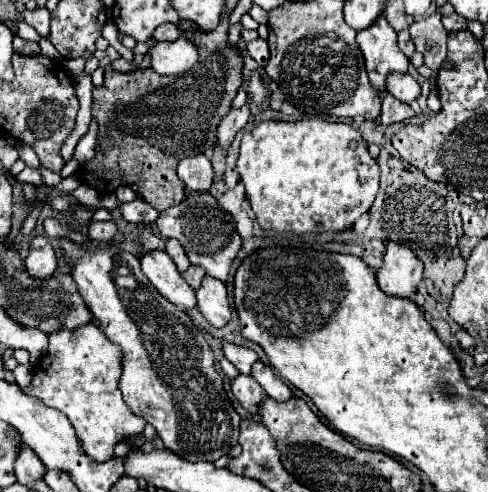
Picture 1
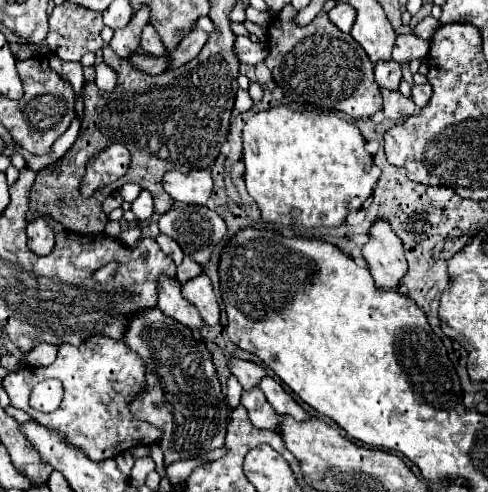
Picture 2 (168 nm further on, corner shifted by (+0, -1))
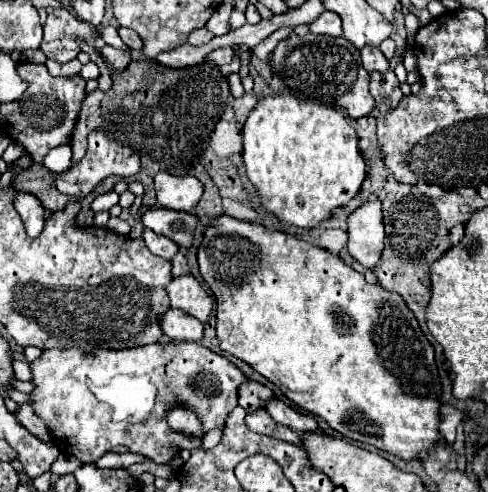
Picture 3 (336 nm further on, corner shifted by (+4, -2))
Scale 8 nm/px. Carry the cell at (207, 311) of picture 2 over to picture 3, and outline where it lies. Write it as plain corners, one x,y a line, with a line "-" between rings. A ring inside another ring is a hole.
194,276
174,278
166,290
170,296
172,308
180,308
180,310
192,314
202,324
208,320
212,306
214,306
214,300

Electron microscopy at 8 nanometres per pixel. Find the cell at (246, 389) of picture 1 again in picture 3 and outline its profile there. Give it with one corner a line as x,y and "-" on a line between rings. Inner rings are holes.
258,408
256,412
246,416
246,426
256,432
256,434
266,434
290,444
300,444
300,434
296,434
294,430
288,430
288,426
282,426
278,422
272,420
272,416
268,416
266,408

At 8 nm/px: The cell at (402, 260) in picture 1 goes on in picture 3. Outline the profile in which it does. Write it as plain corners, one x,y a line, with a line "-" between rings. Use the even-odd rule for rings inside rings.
366,202
348,218
348,252
364,268
374,270
384,250
384,222
380,202

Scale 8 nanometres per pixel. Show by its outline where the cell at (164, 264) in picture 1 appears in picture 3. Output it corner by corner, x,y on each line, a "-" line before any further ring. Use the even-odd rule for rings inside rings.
168,308
168,312
160,316
160,328
172,342
200,342
204,330
200,320
176,308

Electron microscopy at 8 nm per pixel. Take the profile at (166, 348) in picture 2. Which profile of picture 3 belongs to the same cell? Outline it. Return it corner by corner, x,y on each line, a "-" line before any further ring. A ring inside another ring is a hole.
172,406
168,410
166,420
168,420
168,426
174,432
182,432
182,434
186,434
190,438
204,438
204,430
202,430
200,418
196,416
196,412
190,412
184,406

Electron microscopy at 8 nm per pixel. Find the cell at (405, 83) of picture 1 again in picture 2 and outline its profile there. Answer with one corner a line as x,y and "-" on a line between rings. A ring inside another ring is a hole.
394,59
374,63
374,79
376,79
376,83
378,83
380,87
386,87
386,89
398,89
400,79
402,79
400,63
396,63

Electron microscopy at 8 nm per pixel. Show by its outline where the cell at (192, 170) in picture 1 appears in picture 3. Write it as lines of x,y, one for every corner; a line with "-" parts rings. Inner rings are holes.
158,172
154,186
158,206
184,212
190,212
200,202
204,192
204,186
196,176
170,176
168,172

